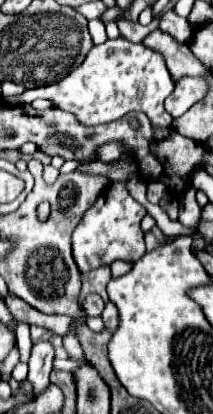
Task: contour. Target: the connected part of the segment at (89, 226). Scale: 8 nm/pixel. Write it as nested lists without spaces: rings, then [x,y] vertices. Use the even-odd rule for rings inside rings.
[[[111,181],[85,211],[73,231],[73,259],[81,273],[89,273],[97,267],[111,265],[113,261],[137,261],[145,255],[145,233],[141,219],[147,215],[145,207],[139,205],[127,191],[125,181]]]

